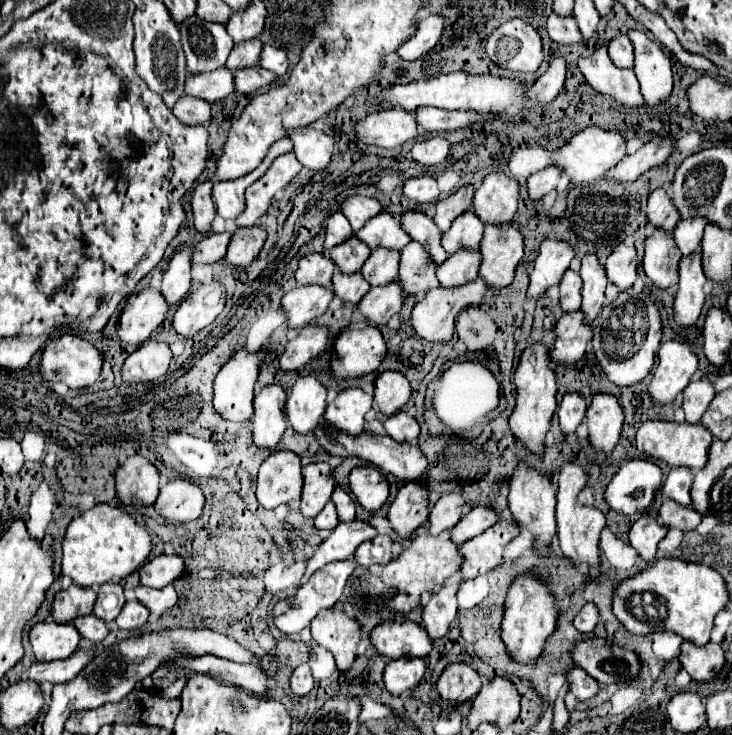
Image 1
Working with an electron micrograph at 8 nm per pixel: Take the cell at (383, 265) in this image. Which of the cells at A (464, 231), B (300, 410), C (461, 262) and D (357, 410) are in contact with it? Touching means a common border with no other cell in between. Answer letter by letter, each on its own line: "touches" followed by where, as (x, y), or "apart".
A: apart
B: apart
C: apart
D: apart

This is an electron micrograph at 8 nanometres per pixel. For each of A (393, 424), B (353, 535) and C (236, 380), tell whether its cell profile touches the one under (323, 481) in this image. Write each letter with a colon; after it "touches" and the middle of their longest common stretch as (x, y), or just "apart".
A: apart
B: apart
C: apart

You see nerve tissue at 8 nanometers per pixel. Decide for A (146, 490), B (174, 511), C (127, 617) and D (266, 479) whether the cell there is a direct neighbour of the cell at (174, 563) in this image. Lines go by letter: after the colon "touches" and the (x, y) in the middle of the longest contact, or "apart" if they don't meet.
A: apart
B: apart
C: apart
D: apart

